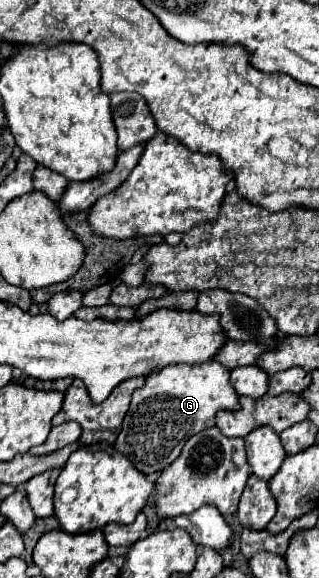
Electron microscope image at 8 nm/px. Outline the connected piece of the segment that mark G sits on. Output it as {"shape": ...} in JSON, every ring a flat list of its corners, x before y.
{"shape":[[215,361,199,367,169,365,159,373,147,375,145,385,133,393,129,413,123,419,121,433,115,441,115,449,145,475,163,471,179,457,191,435,215,425,215,415,219,411,239,411,239,395,259,399,267,395,267,391,269,375,255,365,237,367,231,371,231,381,229,371]]}

